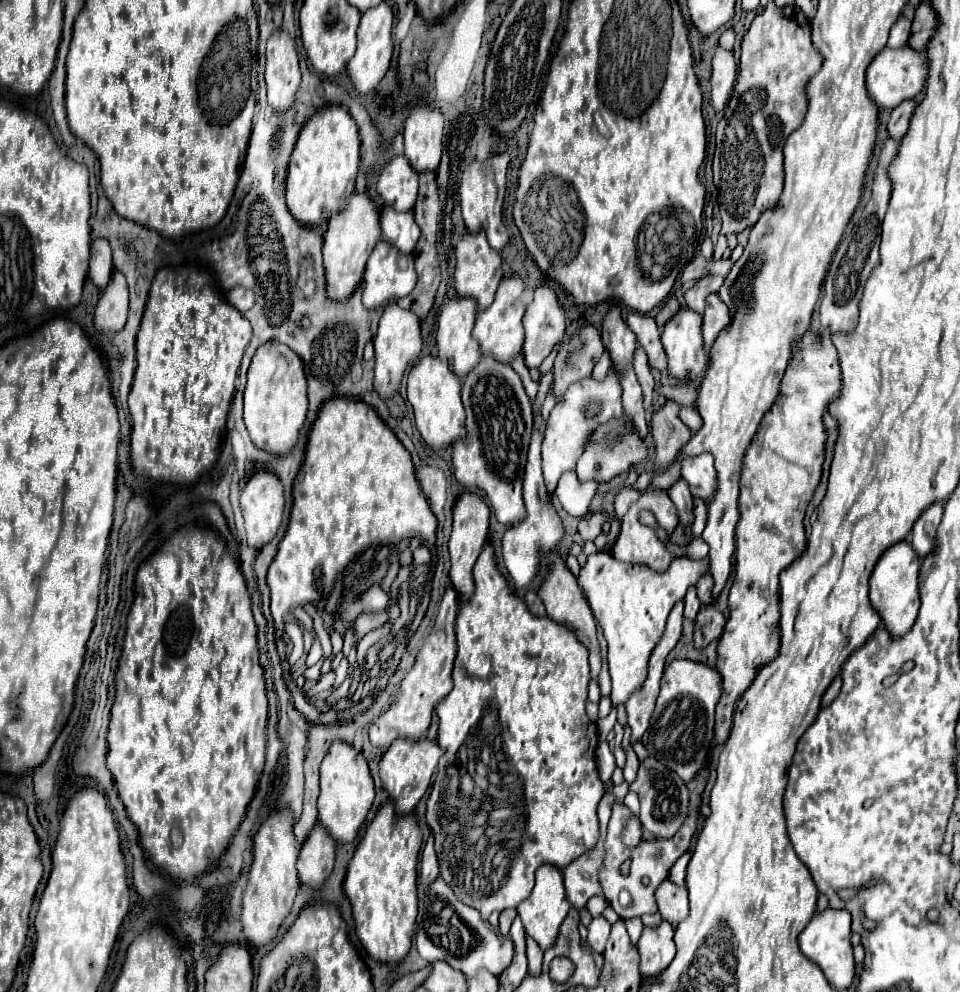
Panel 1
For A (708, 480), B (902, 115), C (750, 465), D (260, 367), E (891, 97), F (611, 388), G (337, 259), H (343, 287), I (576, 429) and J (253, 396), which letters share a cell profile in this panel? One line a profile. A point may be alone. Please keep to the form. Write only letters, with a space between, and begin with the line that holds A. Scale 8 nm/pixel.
A
B
C
D J
E
F I
G H

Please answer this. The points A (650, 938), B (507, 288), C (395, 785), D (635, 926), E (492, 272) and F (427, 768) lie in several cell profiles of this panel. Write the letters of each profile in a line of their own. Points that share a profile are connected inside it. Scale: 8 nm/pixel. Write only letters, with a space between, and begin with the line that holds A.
A
B
C F
D
E

